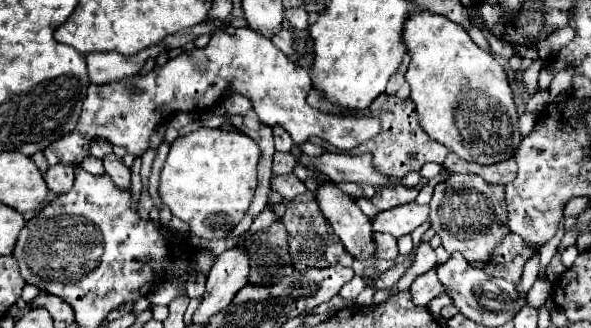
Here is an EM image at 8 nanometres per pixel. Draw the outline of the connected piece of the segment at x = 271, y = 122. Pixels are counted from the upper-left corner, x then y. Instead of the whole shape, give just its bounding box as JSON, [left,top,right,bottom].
[43,26,381,164]

